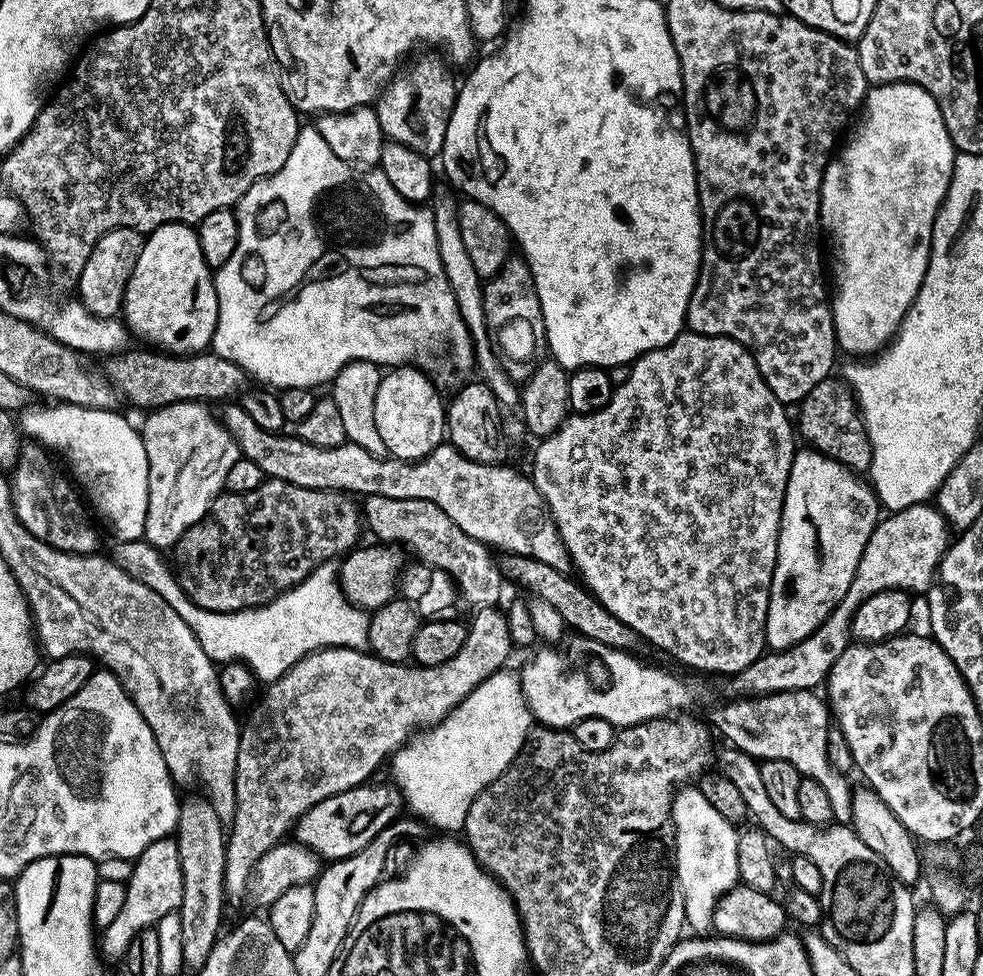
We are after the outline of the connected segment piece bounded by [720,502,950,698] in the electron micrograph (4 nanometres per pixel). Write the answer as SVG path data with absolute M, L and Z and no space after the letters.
M928 502L885 515L870 534L866 550L862 550L854 582L850 582L850 590L846 590L844 597L836 603L835 610L810 635L802 638L802 642L781 652L765 651L741 672L721 679L724 680L720 684L722 697L754 697L782 691L819 689L819 684L821 687L827 681L834 662L838 662L840 655L848 648L852 618L858 606L874 594L895 588L909 594L927 593L938 575L940 559L950 543L948 532L948 521L939 508Z

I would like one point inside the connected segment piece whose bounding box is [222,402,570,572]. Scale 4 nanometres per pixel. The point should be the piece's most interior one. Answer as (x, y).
(497, 506)

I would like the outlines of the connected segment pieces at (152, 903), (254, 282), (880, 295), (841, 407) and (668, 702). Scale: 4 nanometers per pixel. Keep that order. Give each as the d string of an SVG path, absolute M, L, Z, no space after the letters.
M175 839L159 840L146 846L146 850L142 850L142 854L133 863L118 918L114 918L114 922L110 922L110 926L103 929L102 936L109 954L117 958L123 957L137 934L155 926L166 914L177 911L181 902L182 862Z
M314 126L301 127L298 138L294 142L294 150L290 150L290 158L286 158L286 166L273 176L262 178L246 190L234 211L238 218L238 246L234 246L234 254L230 254L230 262L215 269L216 293L218 294L218 326L214 330L211 351L222 358L242 366L253 381L261 380L261 385L271 386L276 390L286 388L319 389L319 384L331 385L332 379L340 373L342 366L355 360L365 360L381 366L419 366L434 377L441 389L455 390L469 383L474 372L474 349L472 335L468 333L466 322L458 310L458 302L454 300L454 290L450 290L450 282L446 282L446 270L442 270L442 258L438 258L438 234L434 234L434 214L431 207L411 204L394 186L390 186L390 178L379 170L368 170L363 176L351 163L343 161L330 150L322 136Z
M903 78L893 84L878 84L869 87L868 95L864 98L862 111L859 116L860 121L857 122L856 129L854 129L855 124L851 129L851 132L853 131L852 137L848 141L845 139L839 145L838 151L828 161L824 171L824 177L820 183L820 223L826 236L832 239L832 248L836 251L837 258L840 259L840 265L836 268L836 292L834 288L830 296L837 347L843 353L844 351L850 353L850 356L864 358L875 355L887 347L892 337L896 335L897 329L900 328L902 318L906 318L906 314L922 286L924 275L926 274L926 266L930 258L930 250L932 249L934 222L936 221L940 204L948 193L950 178L952 177L954 162L958 153L956 147L952 144L950 134L946 130L946 122L942 122L942 114L938 110L938 102L934 102L934 98L925 88L917 84L910 84Z
M829 378L818 382L810 394L798 405L798 436L805 445L811 446L824 456L834 458L845 464L857 474L867 473L872 457L870 438L864 429L864 419L860 417L860 409L856 406L856 398L852 395L843 379Z
M544 646L533 658L532 664L524 669L519 669L520 690L524 695L524 701L529 711L532 712L532 719L537 725L545 728L559 728L571 730L582 718L602 718L610 722L613 728L619 730L629 728L635 724L641 724L647 720L662 720L671 718L677 714L688 714L693 711L692 707L707 694L708 690L700 680L682 680L672 672L666 672L662 668L655 668L652 664L640 665L635 660L635 655L615 650L605 651L604 664L608 667L608 676L612 681L608 684L608 692L592 685L592 680L576 665L572 656L559 652L559 647Z

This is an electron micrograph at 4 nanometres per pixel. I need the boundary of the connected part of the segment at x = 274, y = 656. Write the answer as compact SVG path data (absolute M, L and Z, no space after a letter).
M144 538L115 541L113 545L109 559L173 607L213 663L240 661L264 684L282 678L290 666L320 648L368 648L369 613L365 609L355 608L342 594L335 563L320 564L302 582L266 604L236 612L216 612L198 606L185 594L175 571L161 557L161 551Z

